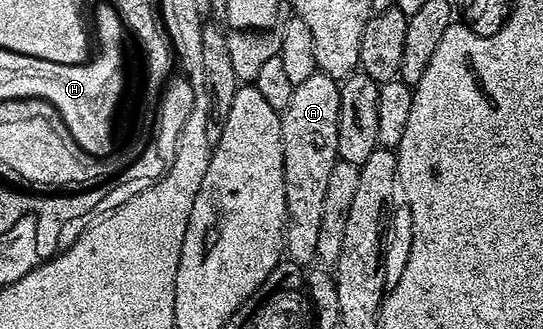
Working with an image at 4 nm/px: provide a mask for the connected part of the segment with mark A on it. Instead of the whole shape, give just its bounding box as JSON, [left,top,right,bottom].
[279,70,340,265]

